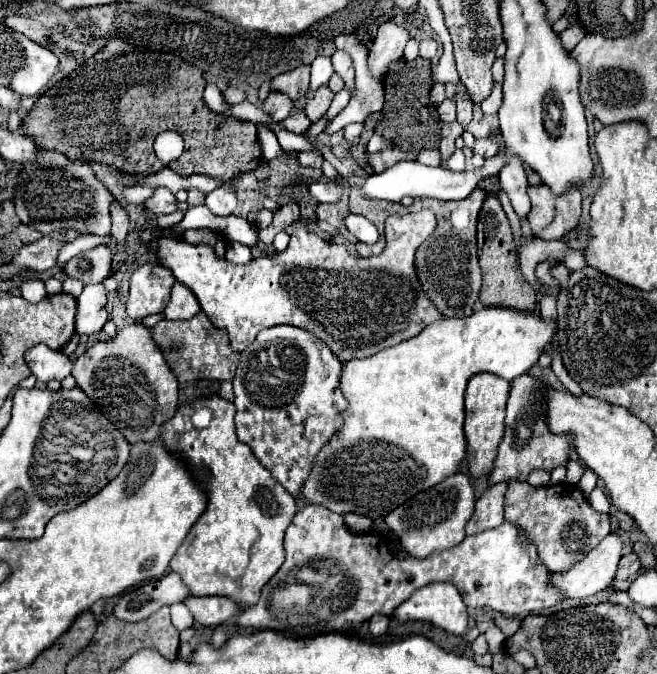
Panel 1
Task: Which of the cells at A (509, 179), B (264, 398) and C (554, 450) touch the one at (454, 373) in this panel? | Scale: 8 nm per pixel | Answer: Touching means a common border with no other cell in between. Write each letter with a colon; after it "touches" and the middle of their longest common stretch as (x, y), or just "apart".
A: apart
B: touches (333, 434)
C: touches (517, 376)

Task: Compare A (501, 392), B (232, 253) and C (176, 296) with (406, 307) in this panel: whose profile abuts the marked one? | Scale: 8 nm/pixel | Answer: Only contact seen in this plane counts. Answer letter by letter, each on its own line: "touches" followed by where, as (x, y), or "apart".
A: apart
B: touches (232, 261)
C: touches (192, 292)

